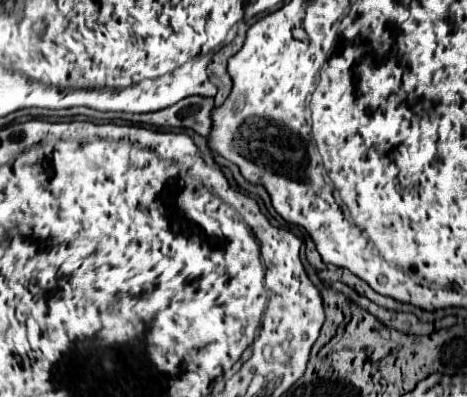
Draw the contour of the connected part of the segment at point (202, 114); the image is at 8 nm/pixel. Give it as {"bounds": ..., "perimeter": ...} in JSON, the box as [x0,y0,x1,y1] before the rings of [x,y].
{"bounds":[120,96,214,136],"perimeter":[[[188,96],[166,110],[158,110],[154,114],[124,114],[120,120],[128,120],[132,124],[152,124],[158,128],[190,128],[200,136],[210,134],[210,110],[214,108],[212,98],[196,98]]]}

